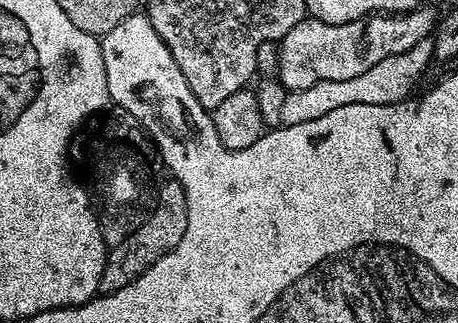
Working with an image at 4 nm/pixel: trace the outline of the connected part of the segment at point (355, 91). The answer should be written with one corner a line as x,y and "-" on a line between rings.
432,37
419,40
407,52
392,54
379,60
374,66
365,67
365,71
349,80
331,80
320,82
300,92
286,93
283,100
281,125
303,124
307,120
319,120
331,108
343,108
343,104
395,104
406,101
413,85
421,78
421,73
434,61

